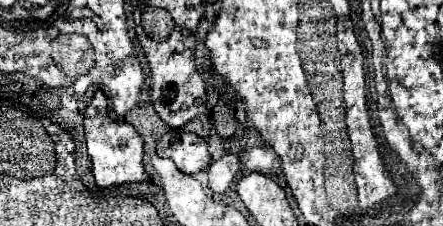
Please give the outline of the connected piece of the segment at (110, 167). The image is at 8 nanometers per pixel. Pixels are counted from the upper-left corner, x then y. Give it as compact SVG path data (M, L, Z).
M103 91L93 95L83 115L83 129L87 141L87 153L91 159L91 173L99 187L113 187L133 181L145 181L147 173L143 169L143 139L129 123L115 123L107 113L107 99Z

